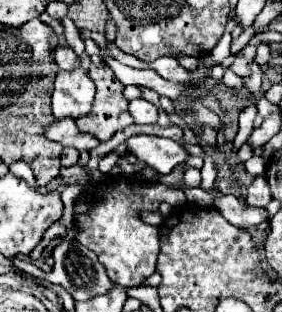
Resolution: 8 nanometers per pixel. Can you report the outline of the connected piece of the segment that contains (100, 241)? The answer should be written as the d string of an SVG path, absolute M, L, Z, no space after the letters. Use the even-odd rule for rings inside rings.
M119 177L107 185L99 185L99 189L101 193L95 197L93 203L89 203L87 211L73 213L73 241L89 247L97 255L113 283L125 287L139 287L149 275L155 273L155 263L159 255L159 227L145 223L141 219L141 213L159 211L159 205L163 201L185 203L185 193L159 181L137 183L125 177Z

